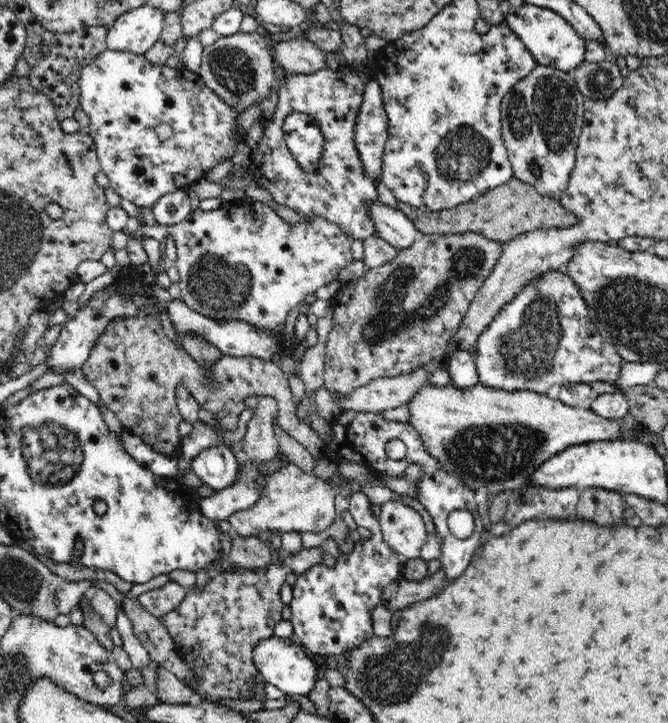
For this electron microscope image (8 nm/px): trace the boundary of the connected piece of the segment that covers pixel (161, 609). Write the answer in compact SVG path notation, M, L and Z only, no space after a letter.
M168 582L165 586L140 594L138 603L142 609L158 620L164 619L170 612L179 608L179 605L186 599L188 588L180 587L174 582Z

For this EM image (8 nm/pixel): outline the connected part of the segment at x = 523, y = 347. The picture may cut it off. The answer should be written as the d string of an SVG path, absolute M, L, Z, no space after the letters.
M559 270L541 273L535 281L526 283L511 301L504 304L485 329L478 336L475 347L477 355L474 356L479 383L484 386L508 392L529 390L546 395L554 384L564 386L583 382L591 385L598 380L614 384L620 378L624 360L618 356L616 347L598 333L590 319L588 303L569 273Z

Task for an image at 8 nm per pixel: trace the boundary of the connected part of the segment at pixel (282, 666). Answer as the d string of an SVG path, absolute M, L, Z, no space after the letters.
M276 635L261 640L253 650L253 661L258 673L262 674L266 683L282 690L284 694L301 694L308 696L318 680L319 661L302 650L302 644L293 638L280 639Z

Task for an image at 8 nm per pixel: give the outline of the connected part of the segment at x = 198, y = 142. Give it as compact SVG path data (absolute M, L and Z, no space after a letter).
M106 49L98 56L97 60L87 65L81 73L79 80L80 86L80 108L86 112L90 119L88 127L89 136L94 139L94 148L96 149L96 158L98 164L108 179L110 179L111 188L124 200L130 209L139 211L137 214L138 227L148 220L148 214L151 208L166 194L176 192L178 189L187 190L192 183L203 180L206 173L214 167L218 161L223 158L232 158L235 146L240 142L237 139L236 119L240 112L236 112L230 105L222 101L214 91L206 87L198 73L191 72L188 68L182 71L169 68L166 64L163 66L154 66L146 60L144 55L136 55L133 52L120 52Z

